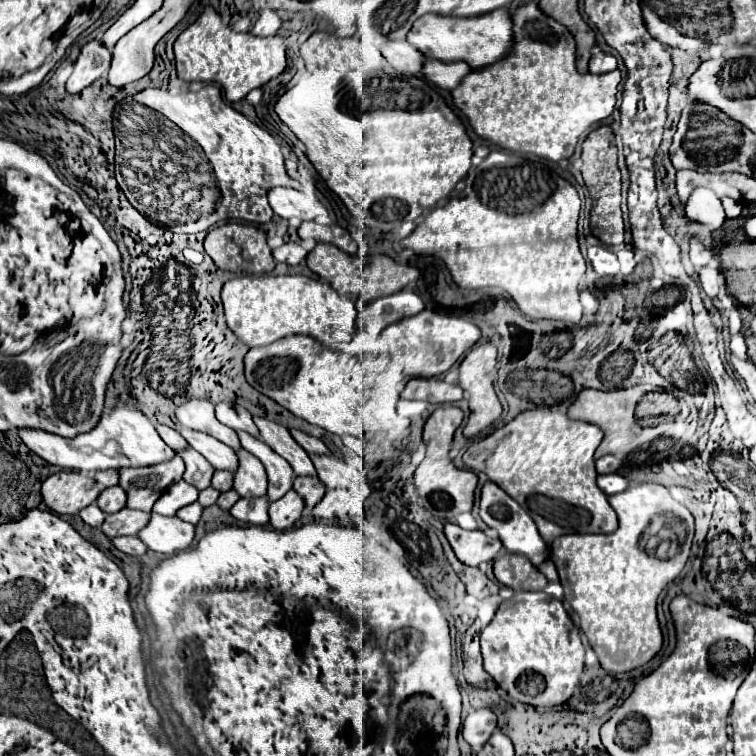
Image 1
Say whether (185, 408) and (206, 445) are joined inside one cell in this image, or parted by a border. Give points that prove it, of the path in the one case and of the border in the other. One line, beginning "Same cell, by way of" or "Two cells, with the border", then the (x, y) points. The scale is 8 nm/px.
Two cells, with the border (180, 427), (210, 434), (210, 436), (217, 438), (220, 442), (224, 442), (224, 444), (237, 451)

